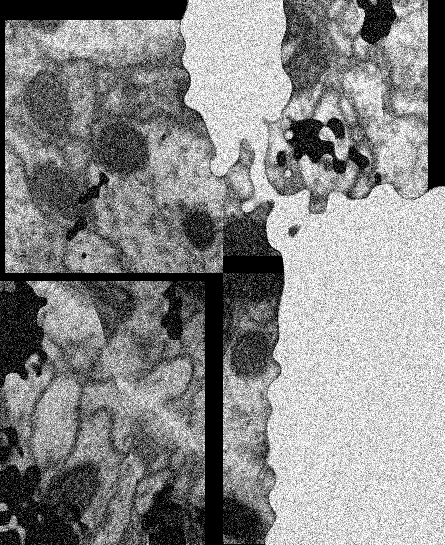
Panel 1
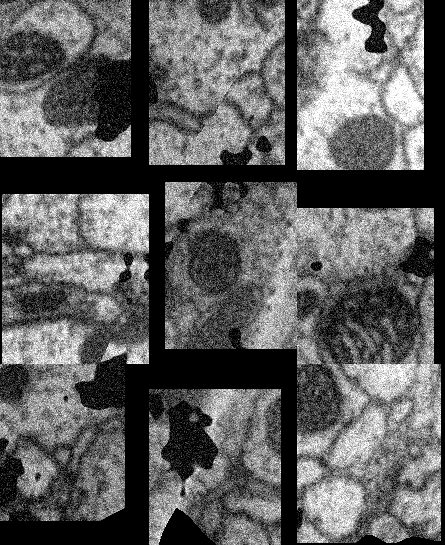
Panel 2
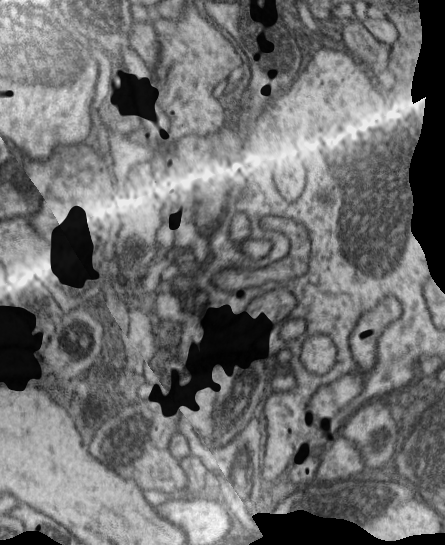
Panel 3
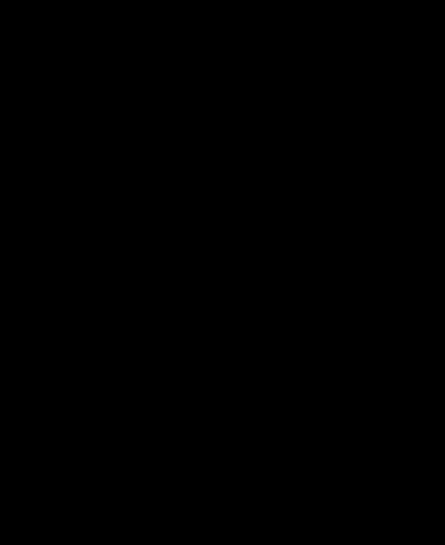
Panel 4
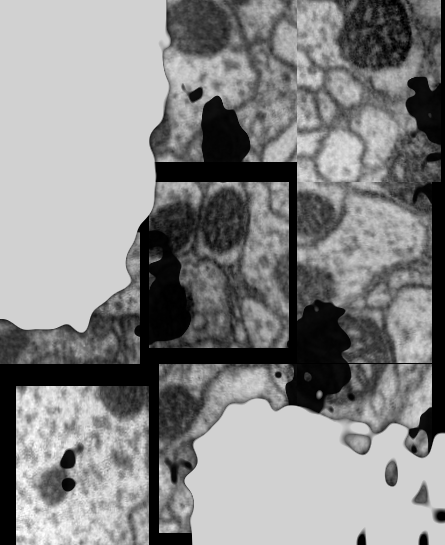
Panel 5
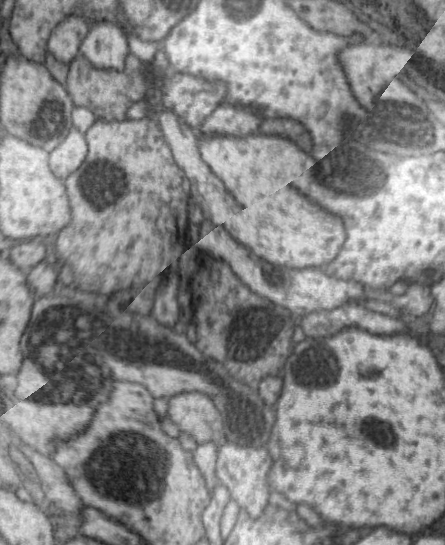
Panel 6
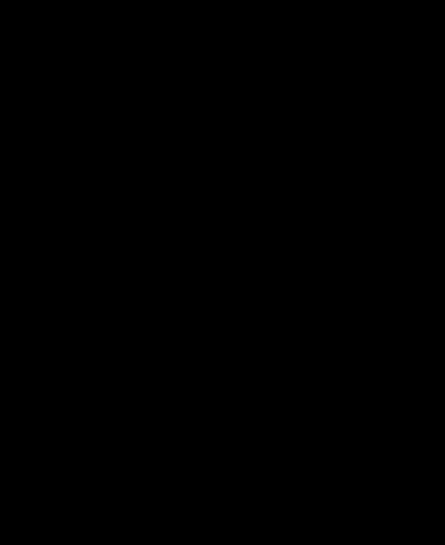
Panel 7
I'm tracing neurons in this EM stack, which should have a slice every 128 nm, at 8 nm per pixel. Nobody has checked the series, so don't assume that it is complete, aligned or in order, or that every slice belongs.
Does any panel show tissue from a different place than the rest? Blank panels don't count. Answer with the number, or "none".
3

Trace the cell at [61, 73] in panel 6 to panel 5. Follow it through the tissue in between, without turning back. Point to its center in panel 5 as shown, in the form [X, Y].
[328, 108]

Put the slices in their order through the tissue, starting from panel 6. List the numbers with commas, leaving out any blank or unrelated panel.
6, 2, 1, 5

